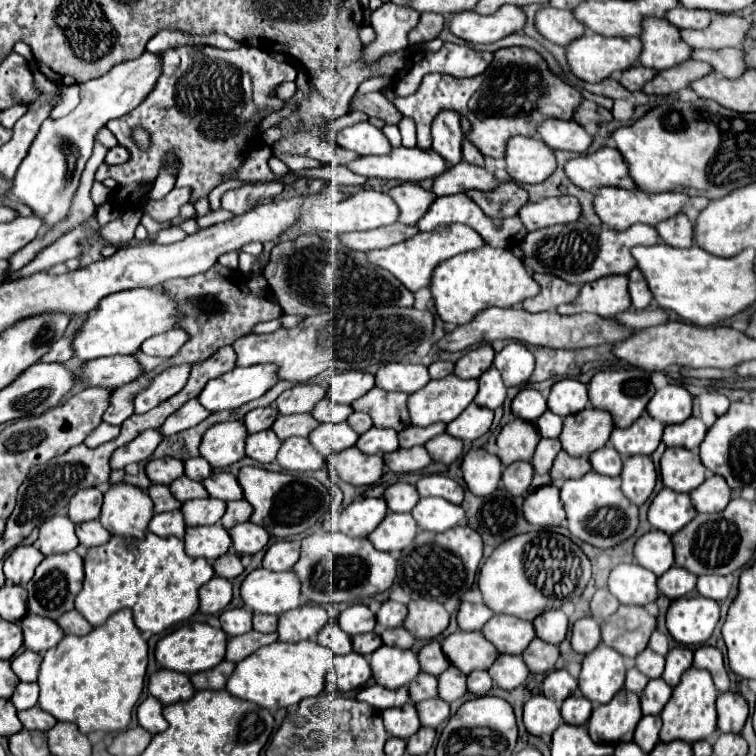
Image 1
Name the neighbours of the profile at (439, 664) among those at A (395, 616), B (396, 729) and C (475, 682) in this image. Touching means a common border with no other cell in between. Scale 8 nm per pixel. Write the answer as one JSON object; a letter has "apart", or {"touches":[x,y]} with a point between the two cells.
{"A":"apart","B":"apart","C":"apart"}

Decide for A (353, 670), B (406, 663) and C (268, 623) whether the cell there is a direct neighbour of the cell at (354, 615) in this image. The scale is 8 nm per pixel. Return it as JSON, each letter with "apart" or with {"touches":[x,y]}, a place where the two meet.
{"A":"apart","B":"apart","C":"apart"}

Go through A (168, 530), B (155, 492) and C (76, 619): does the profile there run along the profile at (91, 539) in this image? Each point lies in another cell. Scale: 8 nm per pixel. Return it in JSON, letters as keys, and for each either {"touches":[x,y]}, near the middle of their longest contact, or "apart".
{"A":"apart","B":"apart","C":"apart"}

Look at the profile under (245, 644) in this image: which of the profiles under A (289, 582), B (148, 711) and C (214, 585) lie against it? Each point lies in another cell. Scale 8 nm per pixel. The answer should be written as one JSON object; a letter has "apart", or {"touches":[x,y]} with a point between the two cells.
{"A":"apart","B":"apart","C":"apart"}

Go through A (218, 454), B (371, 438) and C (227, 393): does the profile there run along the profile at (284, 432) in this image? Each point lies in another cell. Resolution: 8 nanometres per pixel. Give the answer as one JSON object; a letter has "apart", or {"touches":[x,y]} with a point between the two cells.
{"A":"apart","B":"apart","C":"apart"}

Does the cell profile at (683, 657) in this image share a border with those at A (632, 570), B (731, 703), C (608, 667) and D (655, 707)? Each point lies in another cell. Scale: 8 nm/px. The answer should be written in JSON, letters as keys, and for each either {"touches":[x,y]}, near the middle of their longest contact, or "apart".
{"A":"apart","B":"apart","C":"apart","D":{"touches":[666,682]}}

